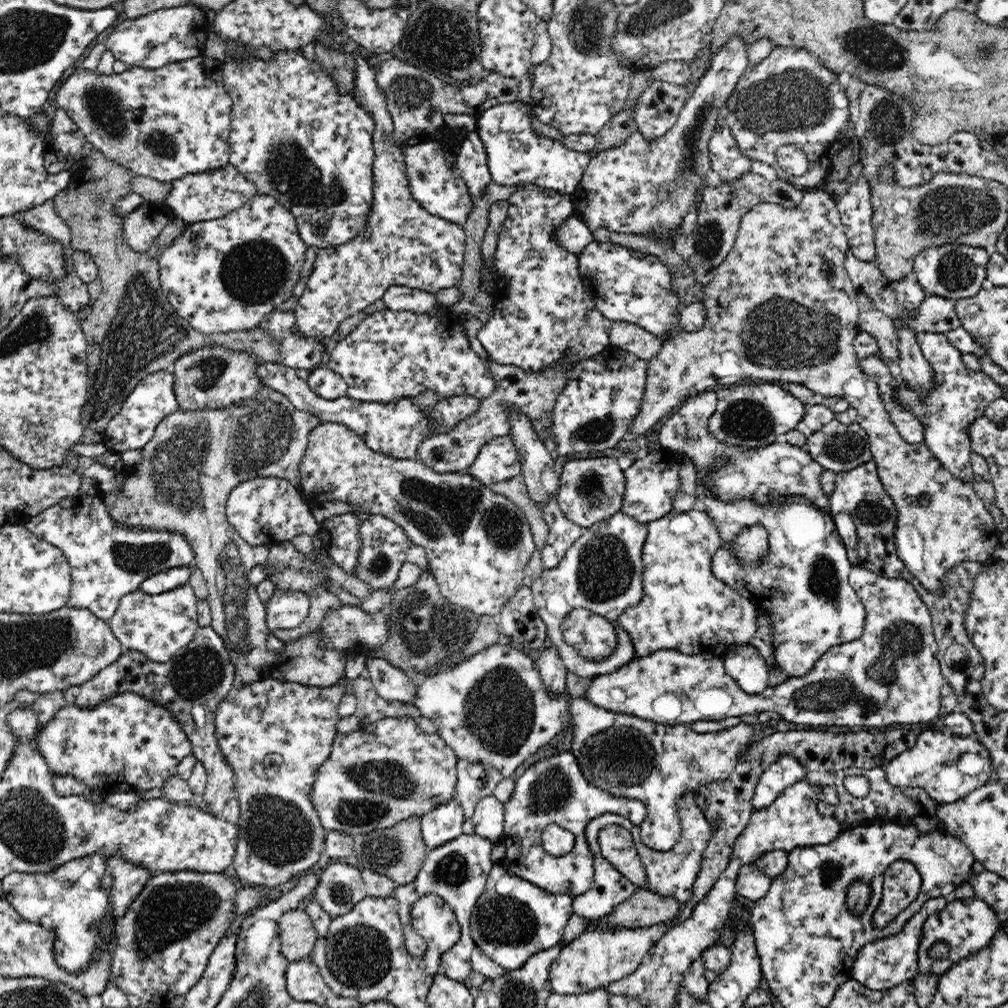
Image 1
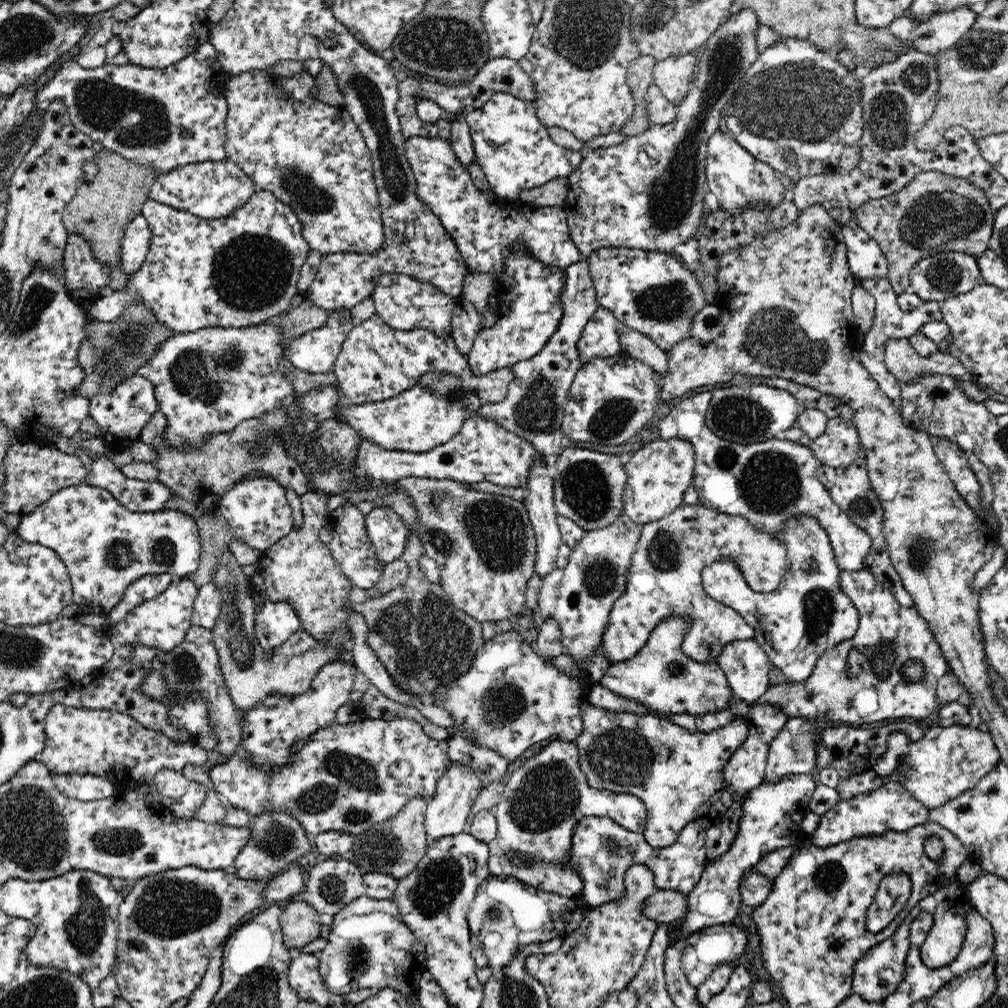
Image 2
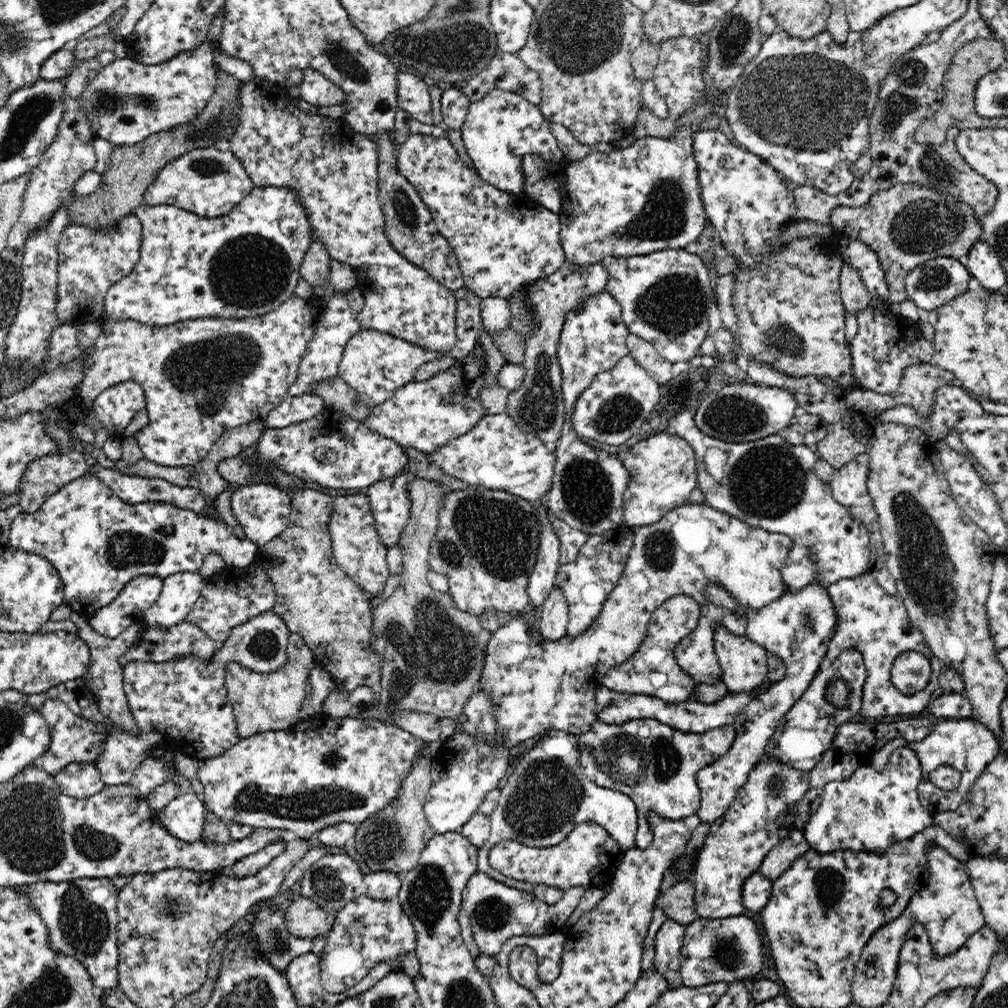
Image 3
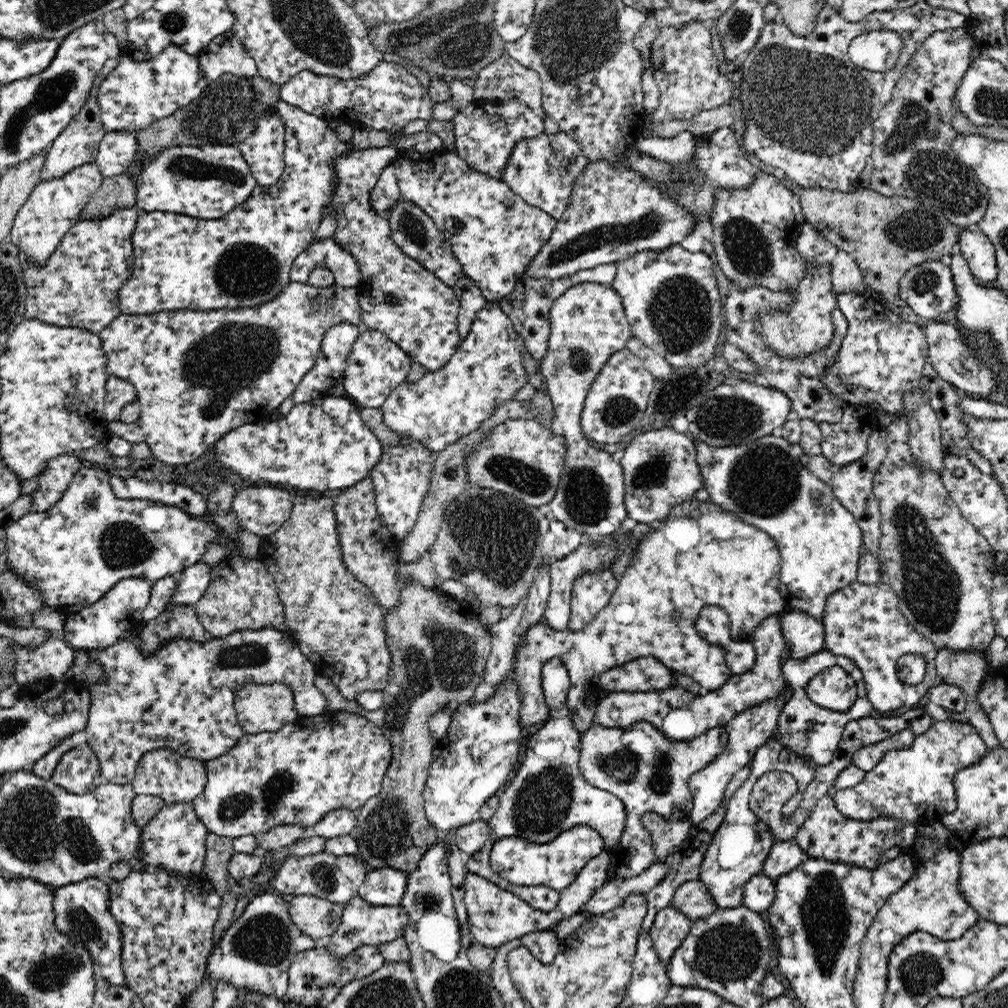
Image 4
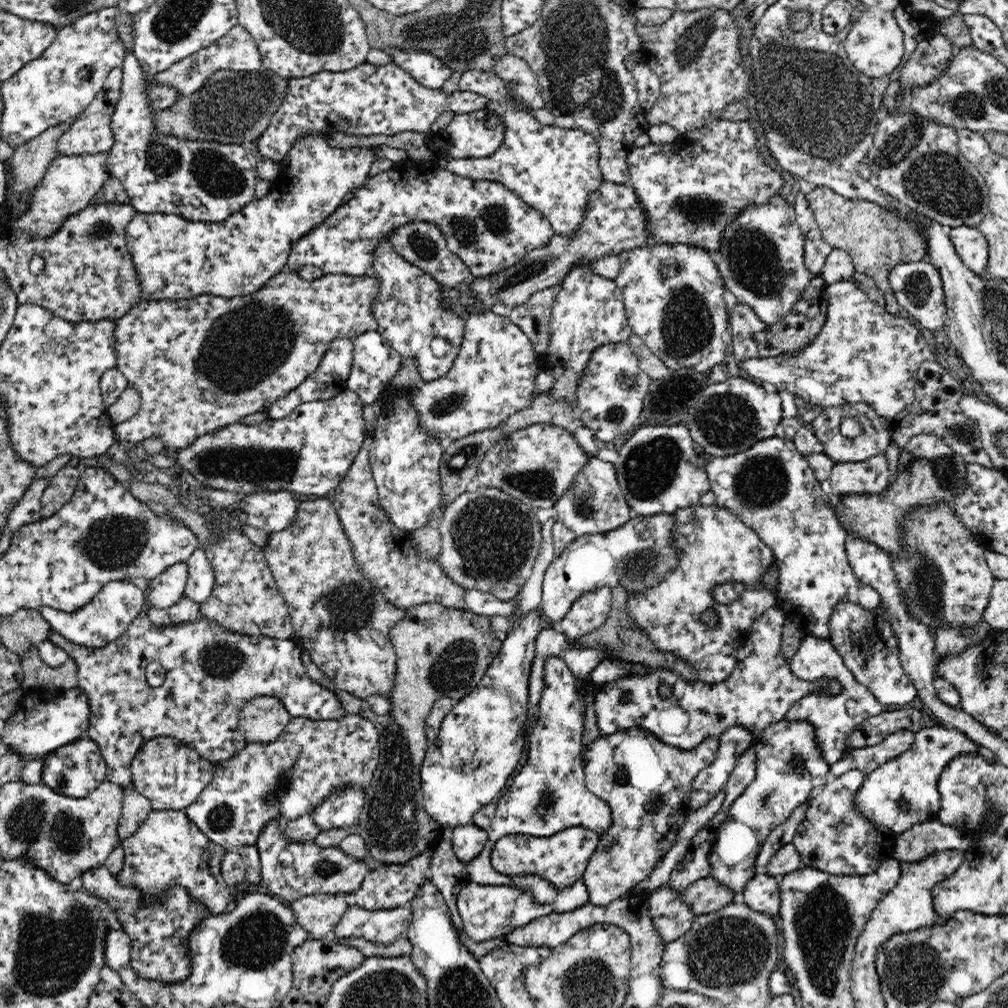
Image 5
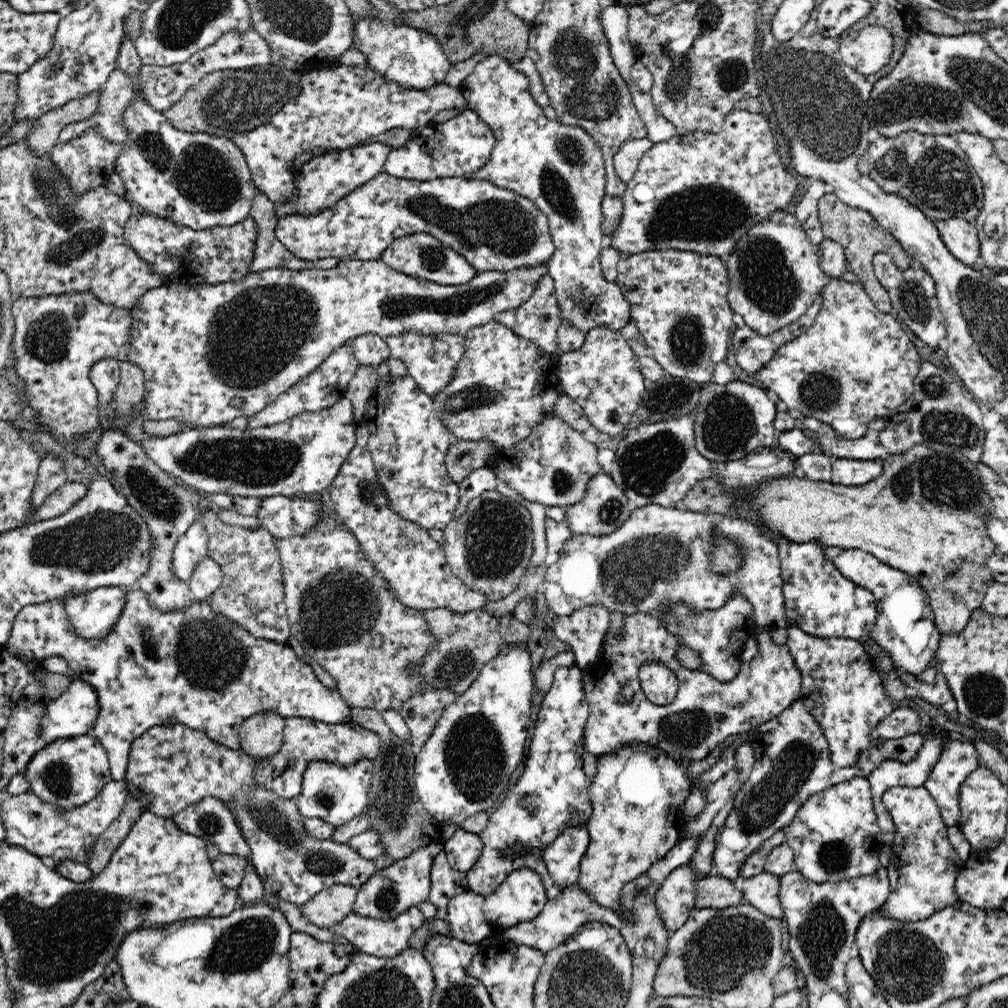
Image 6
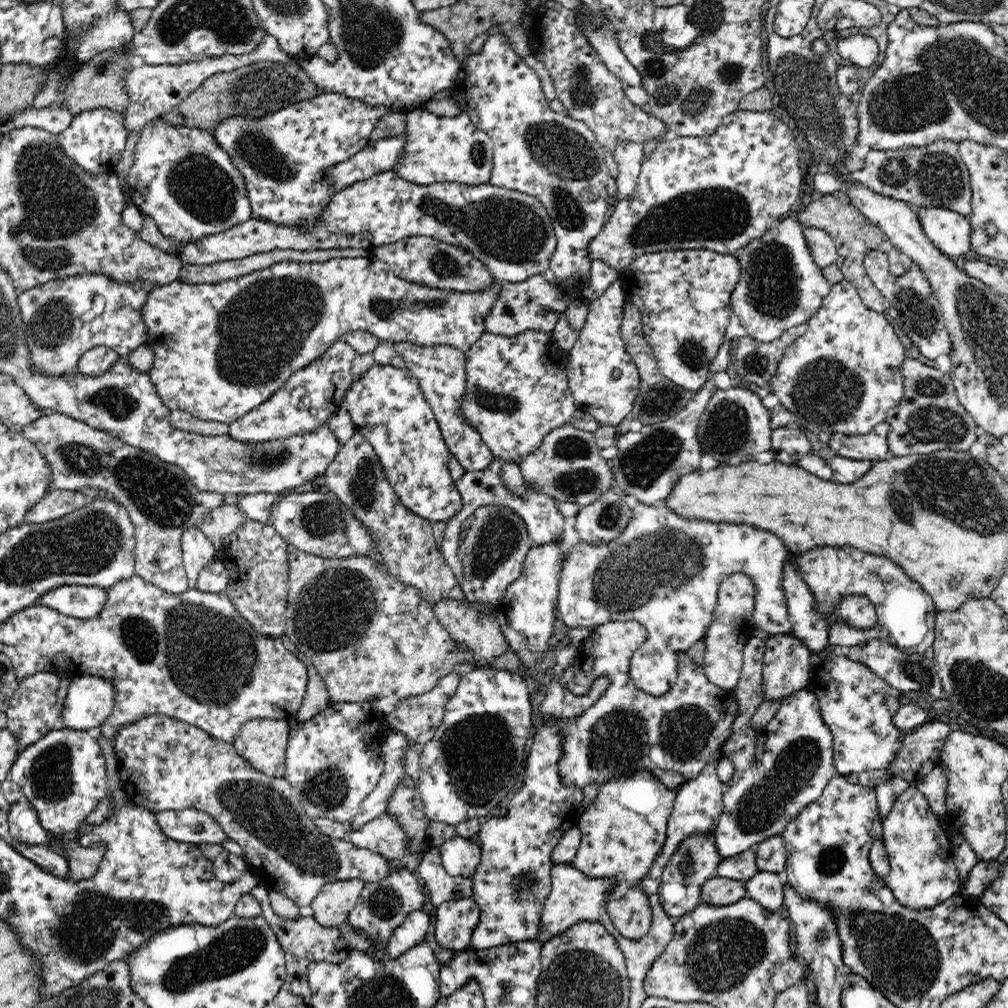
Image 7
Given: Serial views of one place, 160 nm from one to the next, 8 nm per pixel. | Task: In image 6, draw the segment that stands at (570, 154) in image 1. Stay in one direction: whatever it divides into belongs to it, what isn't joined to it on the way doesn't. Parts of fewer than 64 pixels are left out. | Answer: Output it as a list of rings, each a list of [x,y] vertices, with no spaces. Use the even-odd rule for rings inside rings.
[[[464,108],[457,116],[444,122],[428,121],[420,128],[410,129],[410,140],[404,147],[393,149],[385,162],[385,172],[396,178],[427,181],[444,177],[476,178],[475,172],[490,160],[495,146],[495,136],[490,127],[474,111]]]

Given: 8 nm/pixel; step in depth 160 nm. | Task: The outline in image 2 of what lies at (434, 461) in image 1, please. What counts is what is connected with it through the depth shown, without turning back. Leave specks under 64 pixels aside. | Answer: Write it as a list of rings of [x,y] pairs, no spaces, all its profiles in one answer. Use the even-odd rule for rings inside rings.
[[[586,259],[578,260],[565,268],[566,283],[558,294],[558,301],[562,305],[562,318],[558,320],[558,328],[546,340],[542,350],[528,360],[521,360],[514,364],[514,378],[507,388],[507,397],[499,403],[483,402],[477,414],[495,420],[510,432],[532,442],[545,456],[559,455],[562,449],[564,433],[561,426],[564,409],[569,399],[569,390],[576,371],[580,368],[576,340],[586,326],[587,320],[598,308],[596,287]]]

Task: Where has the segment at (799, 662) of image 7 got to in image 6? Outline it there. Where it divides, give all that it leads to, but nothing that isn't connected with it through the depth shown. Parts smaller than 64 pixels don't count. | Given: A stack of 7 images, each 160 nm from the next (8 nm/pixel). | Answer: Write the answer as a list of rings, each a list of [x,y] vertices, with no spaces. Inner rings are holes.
[[[636,613],[630,616],[626,615],[624,619],[624,625],[616,634],[606,634],[602,640],[598,658],[592,664],[587,665],[580,674],[582,689],[586,693],[590,709],[581,745],[584,751],[593,754],[596,760],[634,743],[644,743],[658,748],[666,752],[668,757],[672,757],[682,764],[702,760],[730,734],[748,732],[752,728],[756,728],[756,732],[758,732],[761,724],[778,716],[782,710],[799,698],[802,684],[801,672],[798,670],[787,645],[774,643],[770,639],[768,630],[756,630],[753,633],[758,641],[760,652],[749,663],[741,664],[739,675],[734,680],[723,683],[700,668],[691,670],[682,665],[677,657],[677,650],[681,647],[679,640],[662,628],[661,624],[653,620],[652,617]],[[647,659],[662,661],[677,676],[678,690],[676,698],[670,704],[655,705],[644,694],[640,681],[638,681],[638,668]]]

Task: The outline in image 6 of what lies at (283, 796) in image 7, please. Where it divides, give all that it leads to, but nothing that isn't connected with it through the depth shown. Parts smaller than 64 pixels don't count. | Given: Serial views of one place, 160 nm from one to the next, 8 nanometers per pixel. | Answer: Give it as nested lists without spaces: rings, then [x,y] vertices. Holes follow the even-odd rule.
[[[174,723],[174,724],[164,724],[150,727],[146,732],[143,732],[136,740],[132,741],[130,744],[130,752],[128,754],[128,765],[126,769],[126,776],[124,780],[126,781],[126,786],[128,787],[129,794],[133,796],[136,800],[140,801],[140,807],[142,807],[142,812],[150,811],[154,814],[157,814],[159,817],[172,817],[177,812],[180,812],[183,808],[187,806],[196,804],[200,798],[214,797],[218,799],[232,811],[238,827],[240,827],[240,833],[244,837],[244,841],[248,843],[250,847],[250,856],[248,861],[252,863],[256,875],[260,877],[262,881],[262,888],[265,894],[271,894],[274,899],[282,899],[292,904],[297,904],[301,907],[305,902],[308,902],[314,895],[317,895],[319,892],[330,888],[336,884],[348,884],[350,886],[361,887],[367,880],[370,880],[371,876],[374,876],[378,872],[374,860],[368,860],[364,856],[360,856],[356,850],[350,848],[347,843],[336,842],[332,839],[318,839],[310,836],[306,832],[303,823],[303,817],[300,816],[299,808],[297,807],[296,800],[294,798],[282,798],[278,796],[275,792],[272,792],[269,788],[264,788],[257,778],[255,778],[256,772],[258,772],[258,764],[256,758],[247,755],[241,749],[234,750],[222,744],[218,744],[216,740],[212,740],[203,732],[199,730],[194,730],[193,728],[187,727],[185,724]]]

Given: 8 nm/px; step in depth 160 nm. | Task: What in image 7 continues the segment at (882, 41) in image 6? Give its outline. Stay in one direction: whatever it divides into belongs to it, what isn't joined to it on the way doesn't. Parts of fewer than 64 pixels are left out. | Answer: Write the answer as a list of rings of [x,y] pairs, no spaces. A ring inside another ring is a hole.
[[[860,34],[840,39],[837,49],[840,57],[848,60],[851,65],[862,68],[872,66],[879,53],[876,40]]]

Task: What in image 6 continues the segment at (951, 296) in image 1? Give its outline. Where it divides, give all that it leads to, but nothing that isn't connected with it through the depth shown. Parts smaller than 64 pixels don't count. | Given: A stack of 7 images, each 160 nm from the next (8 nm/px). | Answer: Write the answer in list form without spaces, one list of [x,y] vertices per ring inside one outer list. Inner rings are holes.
[[[876,252],[872,258],[872,269],[881,286],[888,292],[892,301],[892,313],[899,322],[904,322],[914,334],[927,344],[931,350],[938,350],[938,343],[947,336],[945,318],[939,309],[934,279],[922,269],[914,265],[901,271],[896,267],[889,254]]]

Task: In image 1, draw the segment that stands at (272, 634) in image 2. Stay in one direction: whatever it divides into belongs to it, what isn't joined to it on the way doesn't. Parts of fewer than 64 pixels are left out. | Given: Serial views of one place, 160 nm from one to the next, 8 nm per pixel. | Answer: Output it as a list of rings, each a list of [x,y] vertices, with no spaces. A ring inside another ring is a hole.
[[[275,591],[264,606],[266,609],[264,619],[268,632],[293,630],[306,620],[310,597],[298,591]]]

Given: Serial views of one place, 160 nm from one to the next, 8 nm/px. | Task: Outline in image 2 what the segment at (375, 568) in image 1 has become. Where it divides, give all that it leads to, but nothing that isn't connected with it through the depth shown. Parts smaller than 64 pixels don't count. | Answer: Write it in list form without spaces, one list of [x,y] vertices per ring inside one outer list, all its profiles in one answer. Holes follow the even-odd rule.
[[[388,505],[374,507],[366,515],[366,529],[384,566],[400,558],[405,552],[409,529],[392,507]]]

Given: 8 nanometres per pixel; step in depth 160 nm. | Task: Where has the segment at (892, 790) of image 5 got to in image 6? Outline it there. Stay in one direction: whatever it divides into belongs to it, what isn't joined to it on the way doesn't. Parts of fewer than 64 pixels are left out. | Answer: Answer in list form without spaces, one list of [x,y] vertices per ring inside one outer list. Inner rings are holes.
[[[931,733],[926,734],[926,738],[922,748],[918,751],[918,754],[912,759],[912,762],[908,764],[901,764],[900,762],[894,762],[889,760],[884,762],[880,768],[876,768],[874,772],[868,778],[871,784],[871,793],[873,805],[875,808],[875,813],[877,816],[877,823],[880,827],[880,831],[884,834],[885,844],[889,845],[893,842],[894,837],[894,824],[892,823],[890,813],[886,809],[883,803],[883,794],[892,787],[918,787],[924,785],[928,774],[935,768],[938,763],[938,758],[940,758],[940,752],[942,752],[943,744],[942,740],[938,735],[933,736]]]

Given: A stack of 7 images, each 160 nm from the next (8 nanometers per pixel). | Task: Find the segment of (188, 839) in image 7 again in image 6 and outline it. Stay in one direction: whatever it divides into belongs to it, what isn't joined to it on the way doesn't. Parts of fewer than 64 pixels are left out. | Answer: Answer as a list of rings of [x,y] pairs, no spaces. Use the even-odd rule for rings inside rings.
[[[214,797],[200,798],[196,804],[183,808],[170,819],[178,831],[197,836],[203,841],[210,840],[221,853],[246,859],[250,856],[250,847],[244,841],[232,811]]]

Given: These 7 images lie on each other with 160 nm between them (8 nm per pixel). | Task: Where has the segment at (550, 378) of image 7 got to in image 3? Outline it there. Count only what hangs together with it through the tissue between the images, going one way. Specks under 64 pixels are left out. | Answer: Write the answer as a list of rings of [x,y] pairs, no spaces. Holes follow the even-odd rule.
[[[500,297],[483,298],[480,306],[482,328],[491,338],[511,326],[512,313],[509,299]],[[472,350],[468,356],[456,358],[450,368],[441,370],[429,379],[425,381],[414,380],[397,388],[386,402],[371,407],[370,416],[364,421],[372,430],[394,440],[400,446],[409,446],[430,454],[437,451],[441,446],[448,444],[450,440],[457,439],[470,432],[487,415],[480,398],[481,390],[486,386],[484,376],[488,367],[481,358],[482,355],[475,356],[475,352]]]

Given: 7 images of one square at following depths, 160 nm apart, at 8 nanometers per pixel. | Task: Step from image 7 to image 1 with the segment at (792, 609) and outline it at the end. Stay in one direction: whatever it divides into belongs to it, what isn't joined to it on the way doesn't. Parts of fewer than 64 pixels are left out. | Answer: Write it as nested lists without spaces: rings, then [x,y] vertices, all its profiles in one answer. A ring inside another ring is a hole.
[[[702,391],[696,393],[678,408],[659,429],[658,443],[662,447],[670,447],[679,451],[694,463],[698,482],[710,490],[719,502],[736,502],[750,500],[761,506],[774,504],[776,500],[784,500],[788,496],[802,496],[833,519],[835,531],[846,548],[850,565],[858,564],[858,534],[854,522],[846,514],[830,510],[829,496],[821,486],[821,474],[825,469],[811,454],[798,445],[779,442],[767,444],[764,448],[733,448],[724,444],[708,430],[708,419],[717,405],[717,393]]]

